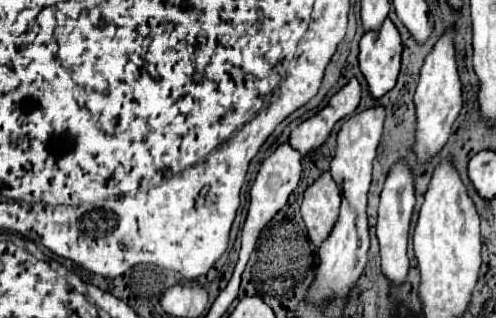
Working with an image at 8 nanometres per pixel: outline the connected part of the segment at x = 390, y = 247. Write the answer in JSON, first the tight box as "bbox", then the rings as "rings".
{"bbox":[377,162,415,286],"rings":[[[399,162],[391,168],[385,188],[381,192],[381,204],[379,204],[379,220],[377,220],[377,238],[381,248],[381,272],[383,276],[393,284],[401,286],[409,272],[409,258],[407,258],[407,234],[409,234],[409,220],[415,206],[415,188],[413,188],[413,176],[409,168]]]}

